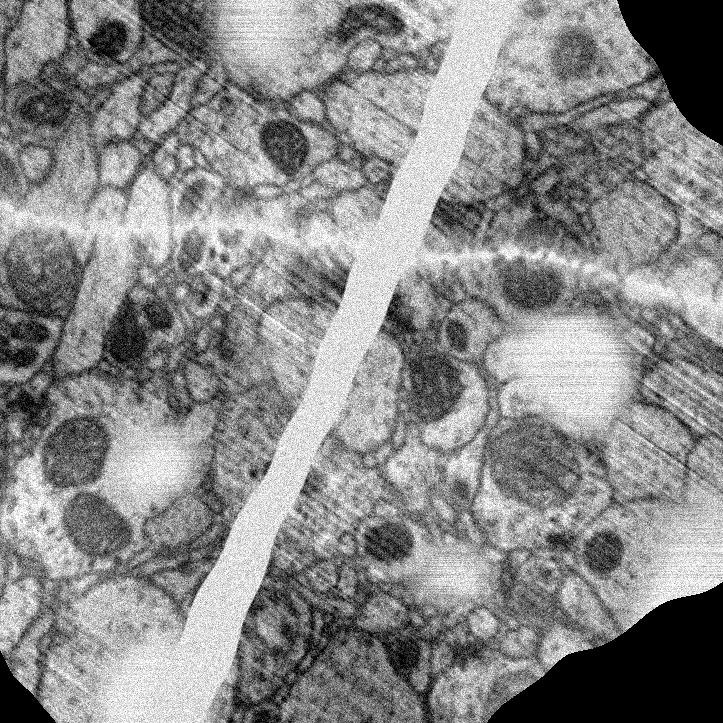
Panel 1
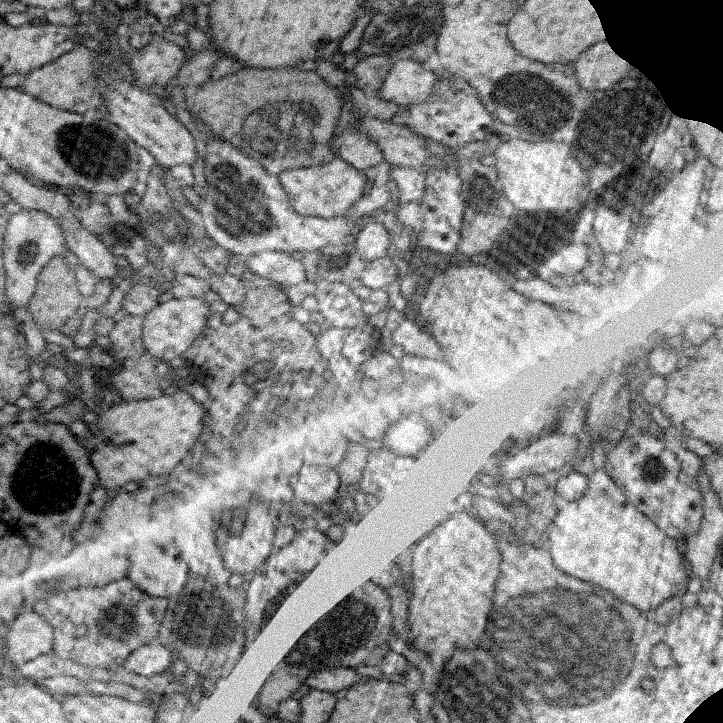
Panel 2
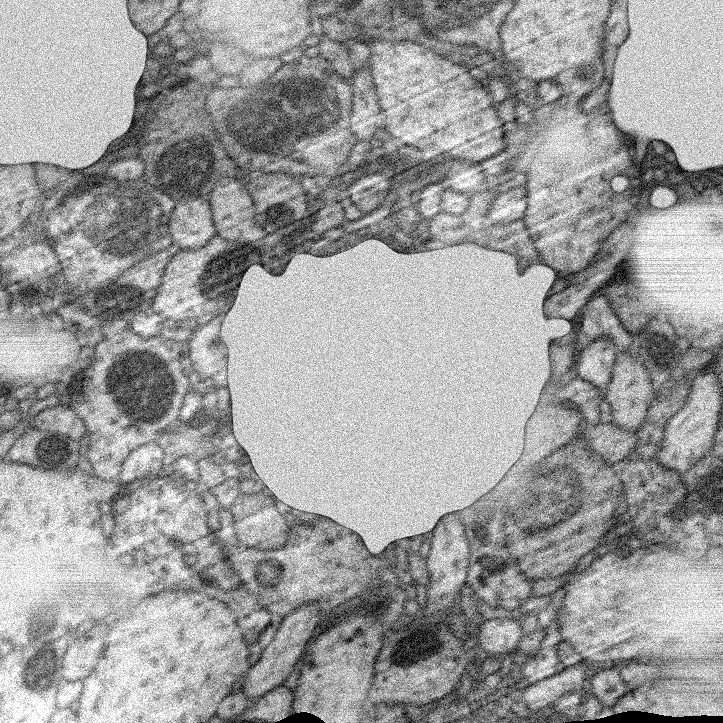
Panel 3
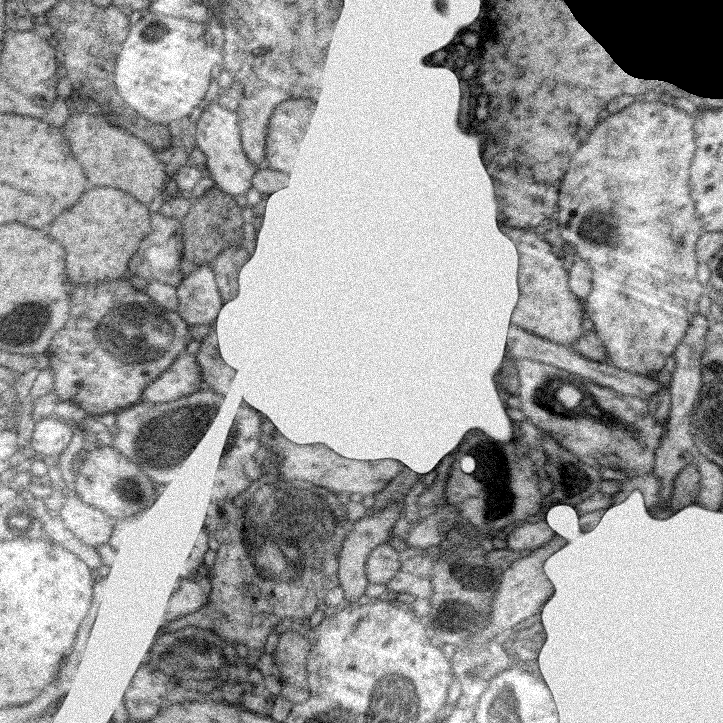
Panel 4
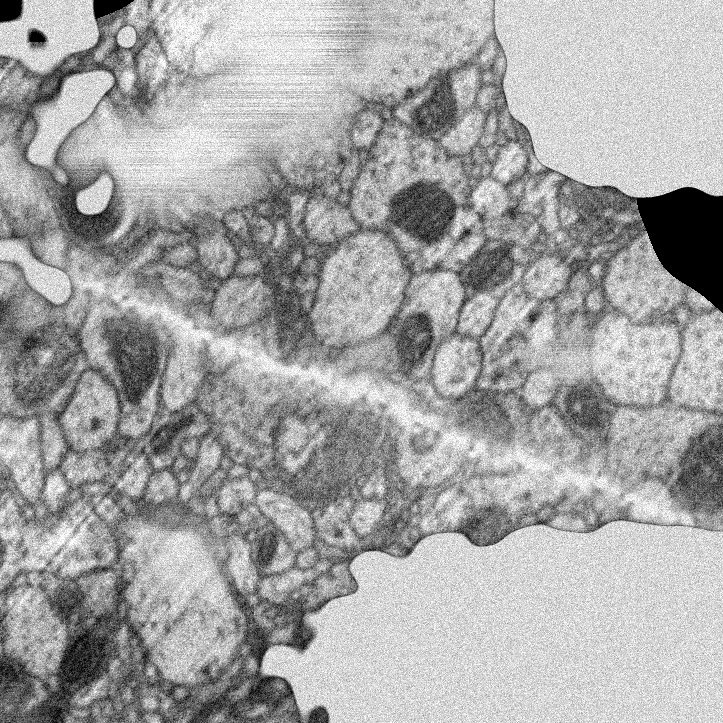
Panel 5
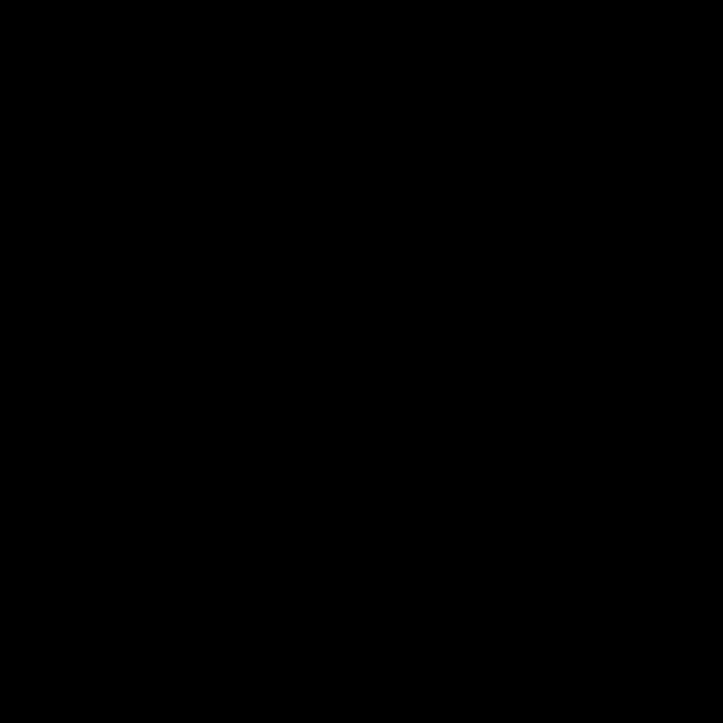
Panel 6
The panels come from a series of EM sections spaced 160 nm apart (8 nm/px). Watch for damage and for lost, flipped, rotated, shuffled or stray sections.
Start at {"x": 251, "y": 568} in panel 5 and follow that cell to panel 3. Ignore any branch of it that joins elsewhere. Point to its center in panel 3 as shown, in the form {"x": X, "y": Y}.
{"x": 510, "y": 206}

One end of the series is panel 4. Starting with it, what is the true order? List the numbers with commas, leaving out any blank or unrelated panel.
4, 1, 3, 2, 5

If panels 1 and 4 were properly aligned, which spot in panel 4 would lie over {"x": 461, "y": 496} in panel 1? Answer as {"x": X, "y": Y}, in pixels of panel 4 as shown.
{"x": 131, "y": 405}

